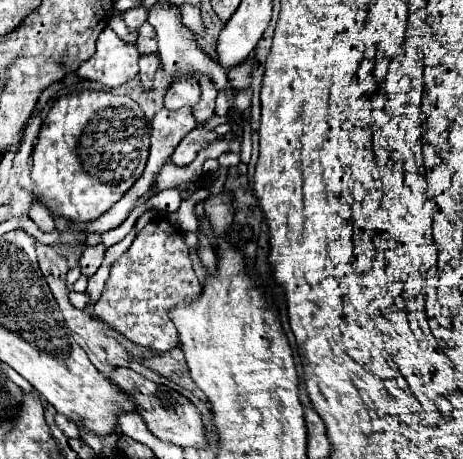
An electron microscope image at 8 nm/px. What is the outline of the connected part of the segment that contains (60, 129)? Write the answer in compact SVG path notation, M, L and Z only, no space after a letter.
M77 91L71 95L63 95L59 97L53 107L47 113L47 119L41 125L39 131L39 139L33 151L33 167L31 167L31 181L33 181L33 195L55 215L55 217L65 217L73 223L87 223L87 221L95 221L97 217L101 217L107 209L111 209L121 197L123 193L139 179L139 175L143 173L143 167L147 163L147 155L149 155L149 125L145 121L145 115L141 111L141 107L127 95L113 95L109 91Z

